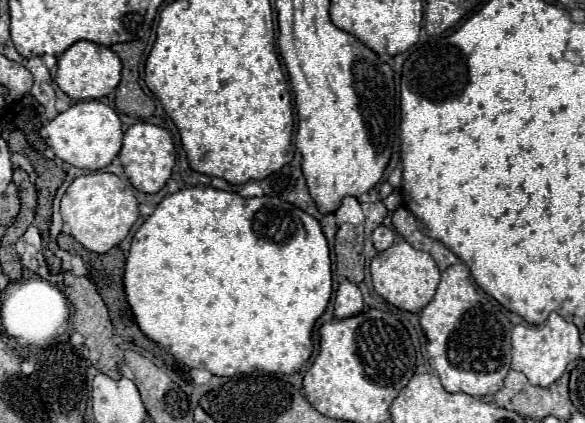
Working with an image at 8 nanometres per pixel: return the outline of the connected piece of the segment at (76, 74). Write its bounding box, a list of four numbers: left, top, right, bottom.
[56,42,122,100]

